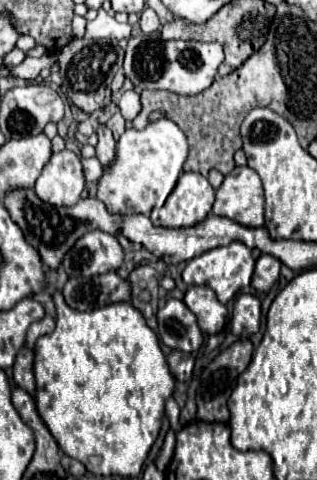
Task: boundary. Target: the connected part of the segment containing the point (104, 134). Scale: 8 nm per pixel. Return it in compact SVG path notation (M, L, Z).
M100 124L98 130L98 144L96 144L96 158L100 158L102 166L108 166L108 162L112 162L114 154L116 154L116 140L110 132L110 128L106 124Z

